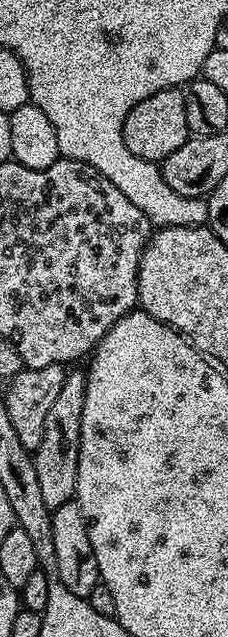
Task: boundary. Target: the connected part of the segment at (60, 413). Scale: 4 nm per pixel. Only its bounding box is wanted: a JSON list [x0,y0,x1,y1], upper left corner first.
[32,372,85,510]

